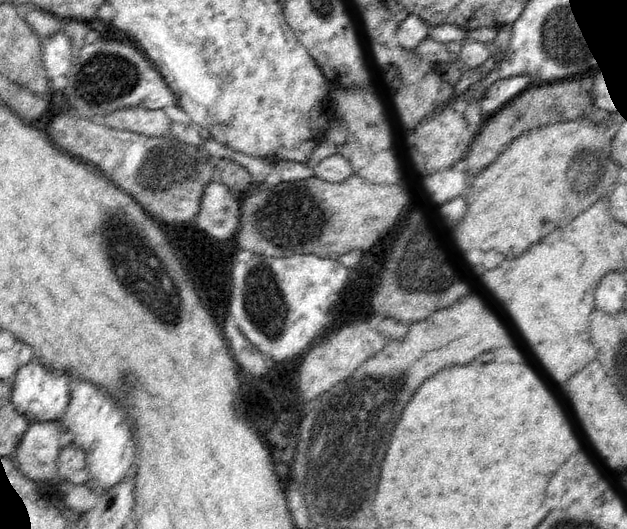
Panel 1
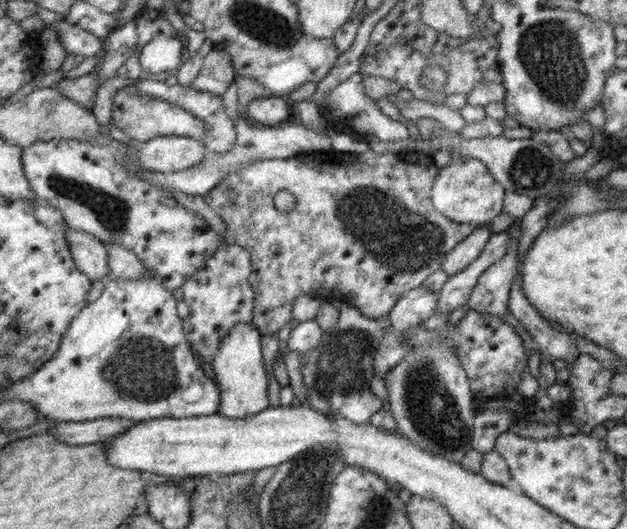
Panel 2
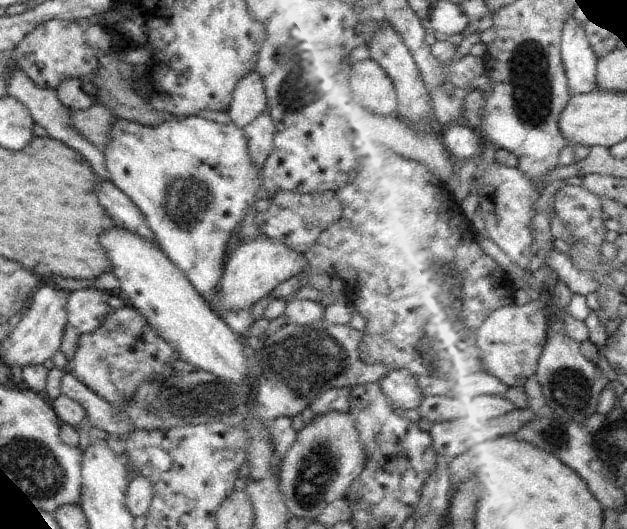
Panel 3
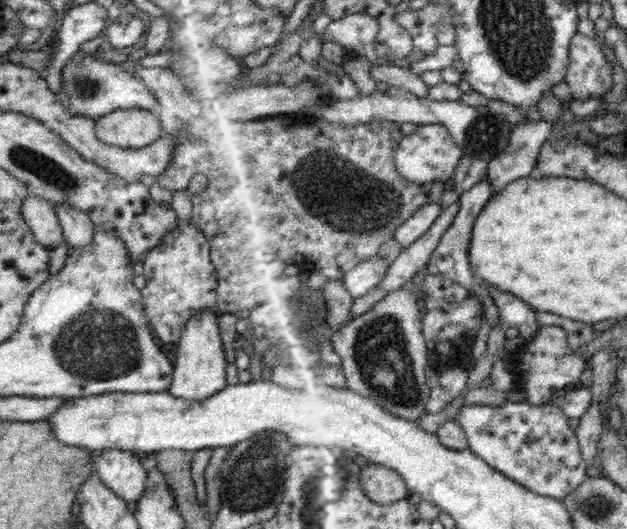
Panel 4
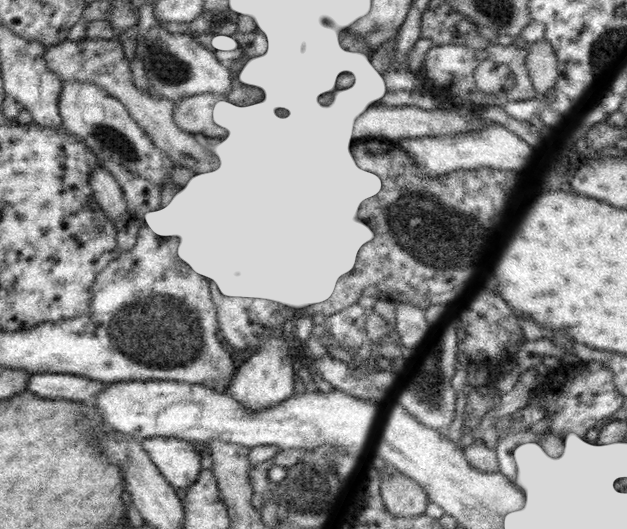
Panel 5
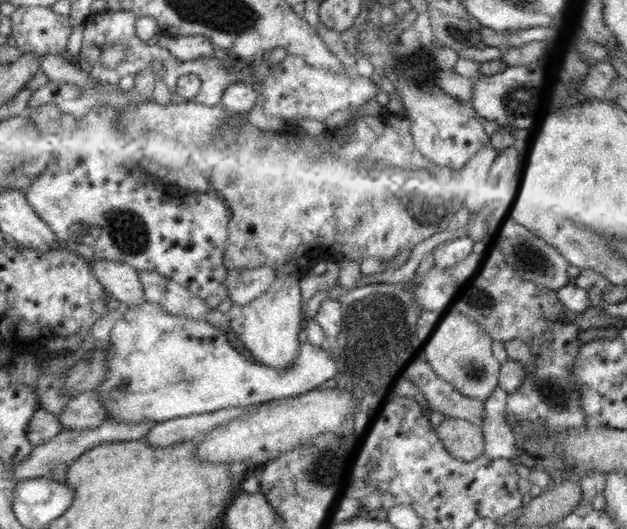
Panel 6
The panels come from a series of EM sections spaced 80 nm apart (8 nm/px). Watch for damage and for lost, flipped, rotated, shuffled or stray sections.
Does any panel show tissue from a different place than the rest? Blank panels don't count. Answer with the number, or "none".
1

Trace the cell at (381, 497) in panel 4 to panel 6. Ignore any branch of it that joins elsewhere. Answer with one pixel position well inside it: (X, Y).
(463, 440)

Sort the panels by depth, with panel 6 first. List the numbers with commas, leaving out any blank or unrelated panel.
6, 3, 2, 4, 5

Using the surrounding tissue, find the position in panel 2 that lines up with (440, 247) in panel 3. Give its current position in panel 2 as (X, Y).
(346, 191)

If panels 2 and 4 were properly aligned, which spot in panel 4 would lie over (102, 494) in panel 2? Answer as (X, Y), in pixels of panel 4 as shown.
(62, 469)

